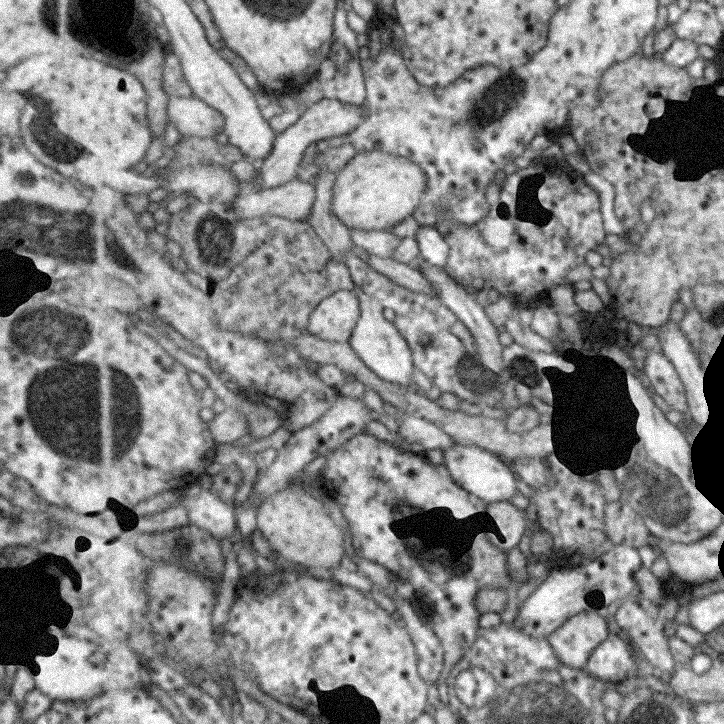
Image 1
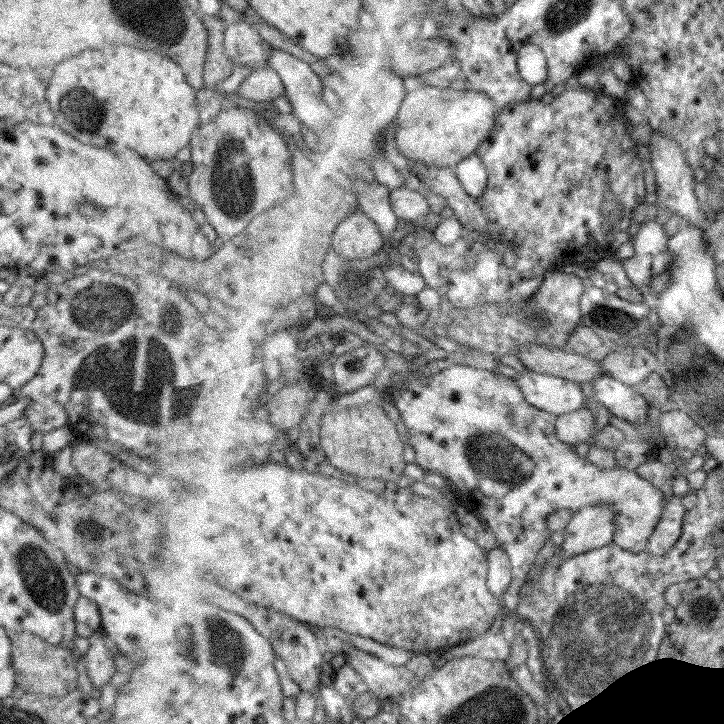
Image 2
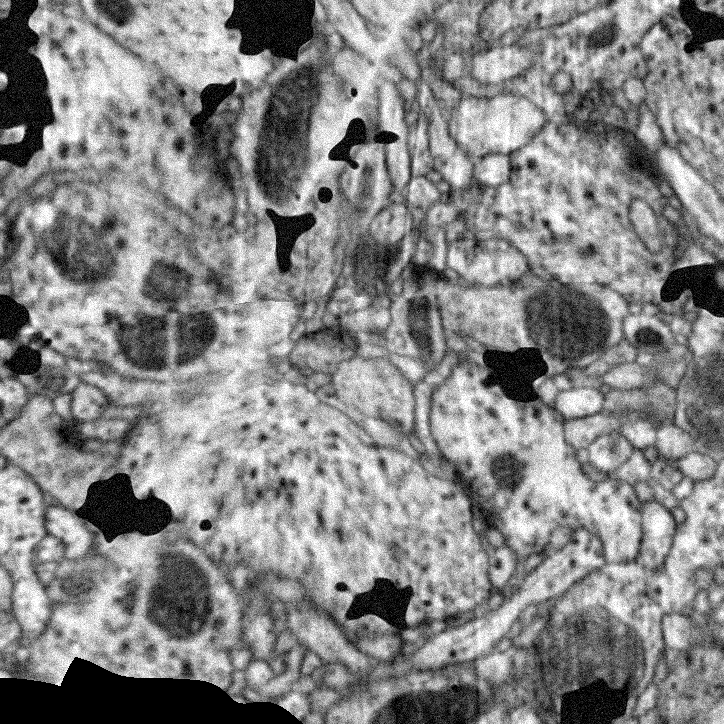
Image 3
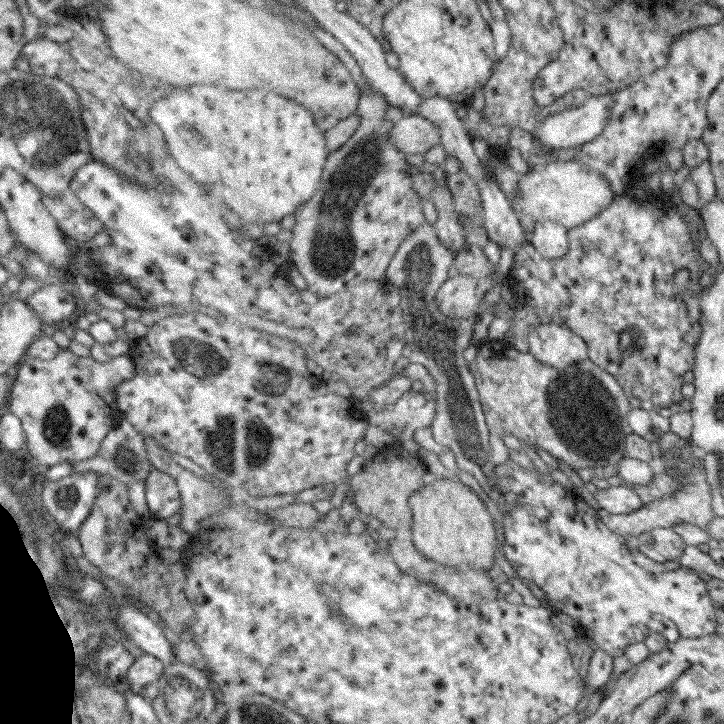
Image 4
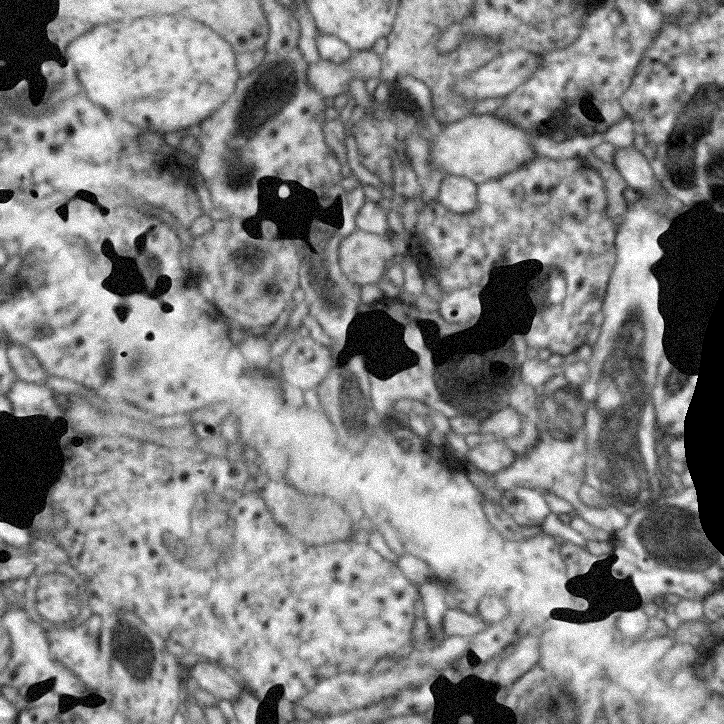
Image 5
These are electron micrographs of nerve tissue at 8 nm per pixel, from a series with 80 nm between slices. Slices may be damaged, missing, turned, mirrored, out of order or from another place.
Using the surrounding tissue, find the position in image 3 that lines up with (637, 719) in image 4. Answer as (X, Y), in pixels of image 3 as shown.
(541, 620)

